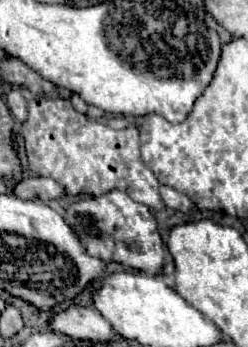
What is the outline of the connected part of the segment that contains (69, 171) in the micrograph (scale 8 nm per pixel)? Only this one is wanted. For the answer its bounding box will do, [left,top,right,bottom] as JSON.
[21,98,165,210]

